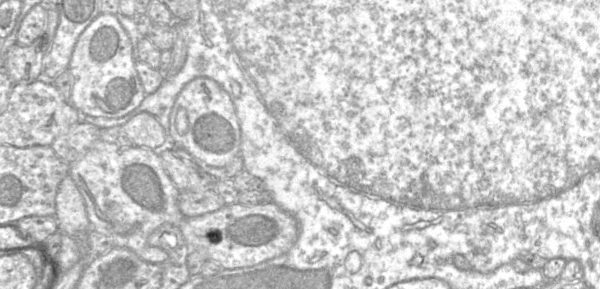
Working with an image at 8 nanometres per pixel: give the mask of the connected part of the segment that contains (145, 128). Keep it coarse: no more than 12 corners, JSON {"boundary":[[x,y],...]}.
{"boundary":[[141,112],[118,134],[152,150],[171,142],[158,119]]}

